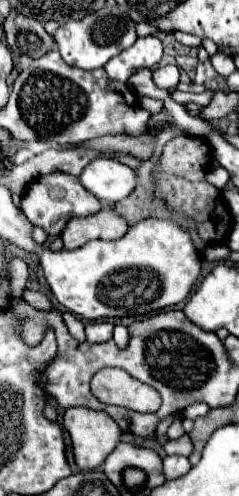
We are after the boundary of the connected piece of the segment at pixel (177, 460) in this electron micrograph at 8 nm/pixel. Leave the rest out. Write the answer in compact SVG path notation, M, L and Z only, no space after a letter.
M166 456L164 458L164 476L166 480L176 480L190 470L190 462L184 456Z

